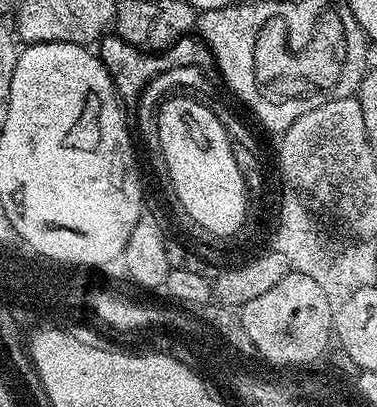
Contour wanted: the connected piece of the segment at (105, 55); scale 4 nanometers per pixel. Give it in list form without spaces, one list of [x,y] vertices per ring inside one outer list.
[[[106,34],[99,41],[99,55],[107,74],[113,83],[113,89],[117,92],[117,98],[121,102],[122,109],[138,107],[141,104],[141,96],[146,86],[159,74],[176,68],[197,68],[199,74],[206,76],[213,82],[218,79],[217,63],[212,50],[205,45],[205,41],[197,34],[181,36],[173,45],[161,51],[150,51],[136,44],[123,42],[115,34]]]

